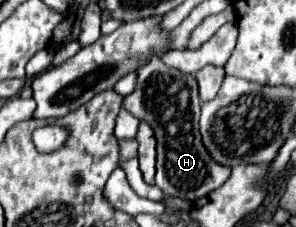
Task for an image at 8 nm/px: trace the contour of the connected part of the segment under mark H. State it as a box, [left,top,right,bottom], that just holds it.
[122,61,230,199]

